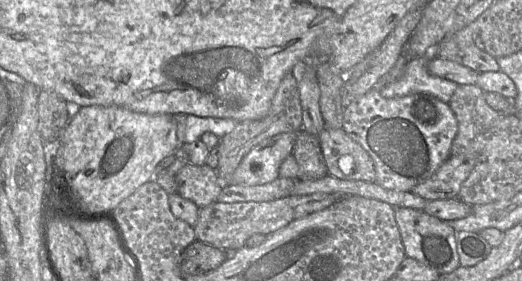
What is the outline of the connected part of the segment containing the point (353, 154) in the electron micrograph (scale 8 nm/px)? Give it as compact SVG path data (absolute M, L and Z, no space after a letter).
M325 126L317 138L329 175L344 180L375 182L373 160L342 128Z

